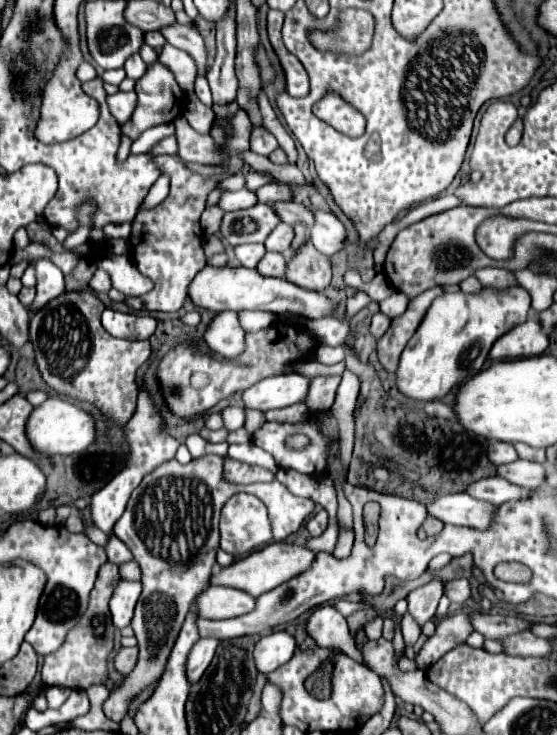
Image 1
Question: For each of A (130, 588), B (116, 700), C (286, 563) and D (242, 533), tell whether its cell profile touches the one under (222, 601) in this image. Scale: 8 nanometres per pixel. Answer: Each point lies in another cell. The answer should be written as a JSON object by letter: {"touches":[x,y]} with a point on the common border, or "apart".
{"A":"apart","B":{"touches":[198,596]},"C":{"touches":[233,588]},"D":"apart"}

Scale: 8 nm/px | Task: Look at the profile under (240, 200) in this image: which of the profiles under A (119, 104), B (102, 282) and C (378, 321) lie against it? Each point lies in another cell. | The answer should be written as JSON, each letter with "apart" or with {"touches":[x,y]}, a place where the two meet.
{"A":"apart","B":"apart","C":"apart"}

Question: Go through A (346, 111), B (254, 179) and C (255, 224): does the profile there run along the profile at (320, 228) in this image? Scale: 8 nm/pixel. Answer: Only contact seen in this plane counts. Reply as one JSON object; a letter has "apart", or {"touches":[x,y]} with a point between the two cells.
{"A":"apart","B":"apart","C":"apart"}

